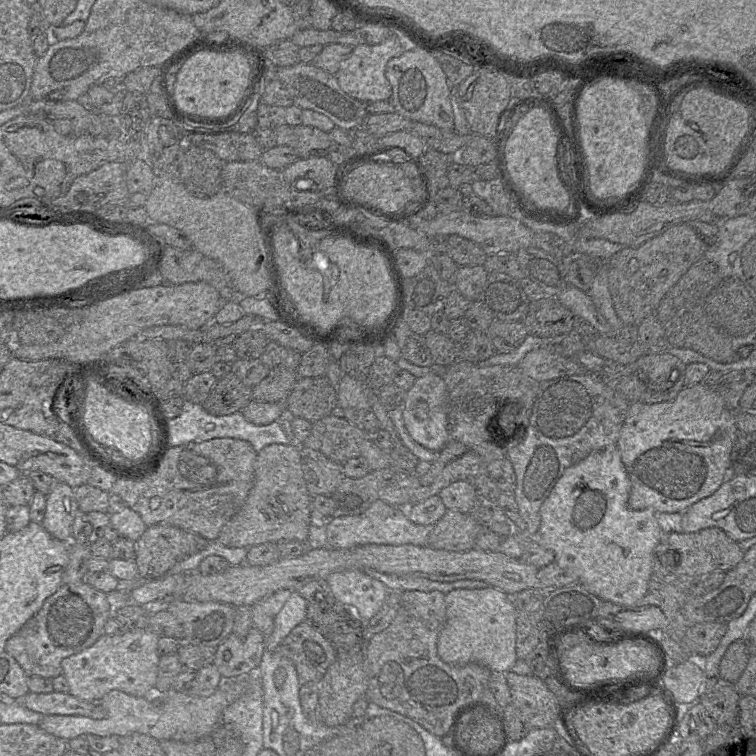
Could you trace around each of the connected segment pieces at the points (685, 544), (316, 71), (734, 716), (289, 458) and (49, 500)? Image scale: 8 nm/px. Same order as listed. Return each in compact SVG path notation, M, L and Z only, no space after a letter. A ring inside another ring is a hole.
M711 527L693 533L671 532L663 535L663 541L671 549L678 552L680 564L671 571L674 579L698 580L714 570L729 571L744 557L745 552L739 543L730 538L722 529Z
M298 62L292 66L275 67L276 75L291 94L294 105L302 110L312 110L329 118L337 128L352 131L362 127L368 115L365 104L344 93L335 75L312 64Z
M710 677L706 679L698 701L717 725L737 725L741 696L734 683Z
M269 444L257 452L254 483L241 509L222 527L216 541L228 548L249 548L280 540L306 542L312 524L312 497L305 483L300 445Z
M56 481L46 496L42 526L56 539L72 542L72 525L78 510L74 488Z

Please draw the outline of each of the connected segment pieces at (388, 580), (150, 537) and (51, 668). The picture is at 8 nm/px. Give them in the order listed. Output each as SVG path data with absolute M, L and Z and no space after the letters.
M364 569L368 576L383 583L390 592L403 593L405 591L440 591L443 594L455 589L484 589L490 585L480 580L458 580L454 582L436 582L426 578L396 576L380 573L373 569Z
M172 525L149 526L135 542L138 575L147 580L158 579L177 562L205 549L209 542Z
M86 582L75 585L63 583L44 601L41 609L7 640L5 651L29 677L56 678L62 675L63 659L92 646L104 634L104 625L113 612L113 606L102 591Z

